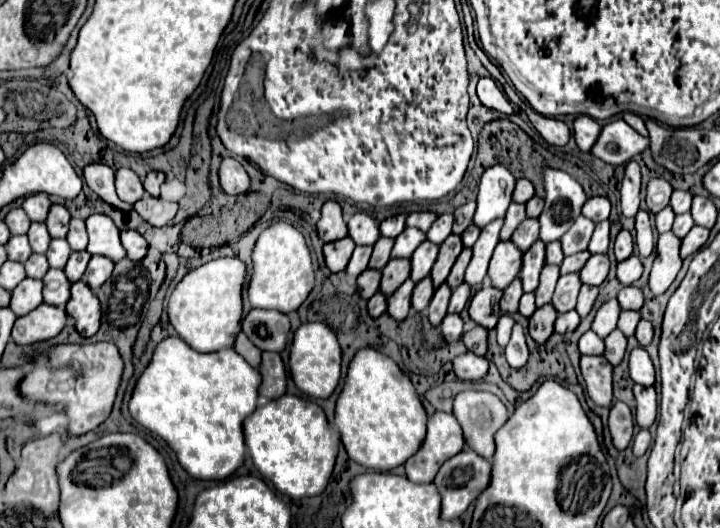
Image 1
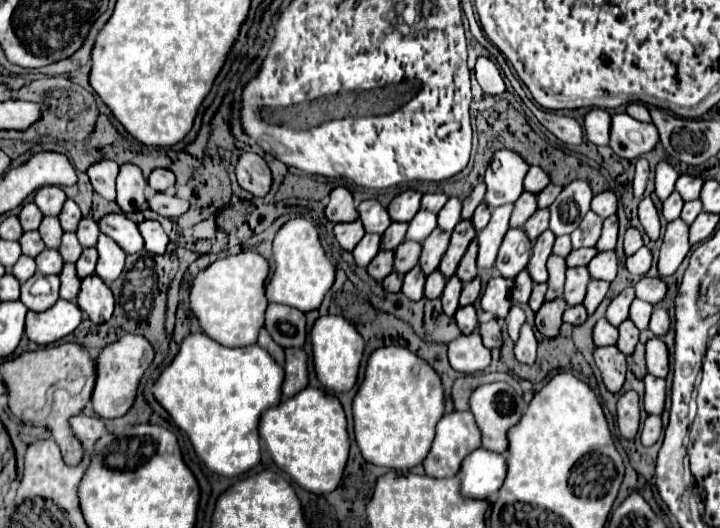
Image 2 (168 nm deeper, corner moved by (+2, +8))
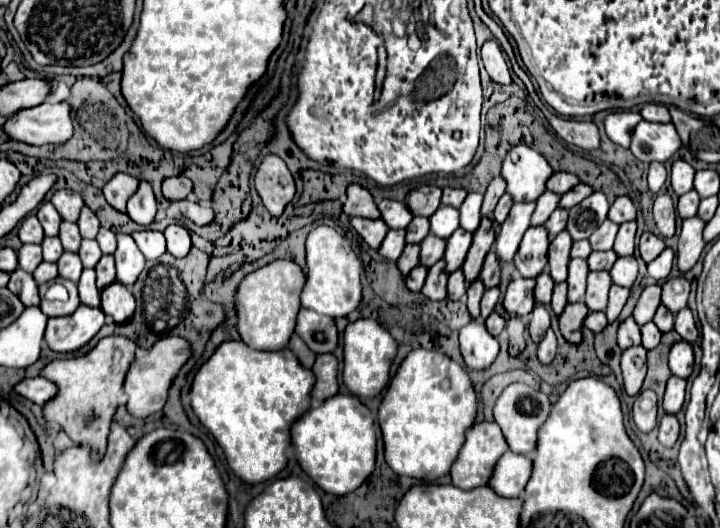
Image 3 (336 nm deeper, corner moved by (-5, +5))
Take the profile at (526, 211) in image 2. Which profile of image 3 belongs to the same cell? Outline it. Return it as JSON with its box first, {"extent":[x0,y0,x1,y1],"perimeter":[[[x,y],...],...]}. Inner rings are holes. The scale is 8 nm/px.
{"extent":[532,191,560,225],"perimeter":[[[546,191],[538,197],[536,201],[536,211],[532,215],[532,225],[544,225],[548,221],[548,217],[552,215],[552,211],[558,207],[560,203],[560,195],[558,193],[552,193],[552,191]]]}

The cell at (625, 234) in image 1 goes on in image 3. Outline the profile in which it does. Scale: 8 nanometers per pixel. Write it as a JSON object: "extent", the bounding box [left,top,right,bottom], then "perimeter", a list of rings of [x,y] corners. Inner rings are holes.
{"extent":[638,233,666,263],"perimeter":[[[642,233],[638,247],[640,247],[642,259],[644,259],[646,263],[650,263],[652,259],[656,259],[656,257],[666,249],[666,243],[664,243],[660,237],[656,237],[654,233]]]}

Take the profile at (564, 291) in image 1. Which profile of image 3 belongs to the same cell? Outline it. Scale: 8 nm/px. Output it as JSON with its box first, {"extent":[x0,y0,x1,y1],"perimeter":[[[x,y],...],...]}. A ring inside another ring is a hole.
{"extent":[586,271,612,311],"perimeter":[[[592,271],[588,275],[586,305],[590,311],[604,311],[604,307],[608,305],[610,285],[612,285],[612,277],[608,271]]]}

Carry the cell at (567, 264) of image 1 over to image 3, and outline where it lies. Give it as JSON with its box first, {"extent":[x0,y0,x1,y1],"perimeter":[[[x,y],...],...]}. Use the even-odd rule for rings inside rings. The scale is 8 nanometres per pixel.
{"extent":[588,249,618,271],"perimeter":[[[610,249],[610,251],[604,251],[604,253],[592,253],[588,257],[588,267],[590,271],[610,271],[612,269],[612,263],[616,263],[618,255]]]}

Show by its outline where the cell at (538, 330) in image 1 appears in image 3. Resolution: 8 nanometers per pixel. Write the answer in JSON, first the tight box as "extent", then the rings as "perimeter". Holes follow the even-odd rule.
{"extent":[560,303,588,343],"perimeter":[[[568,303],[564,313],[560,315],[560,331],[570,343],[580,343],[582,341],[582,325],[588,315],[588,307],[584,303]]]}

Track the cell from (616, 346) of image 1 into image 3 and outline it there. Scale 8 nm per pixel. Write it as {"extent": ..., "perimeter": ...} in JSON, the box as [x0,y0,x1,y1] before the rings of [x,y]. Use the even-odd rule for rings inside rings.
{"extent":[642,323,662,349],"perimeter":[[[654,323],[642,325],[642,345],[644,345],[646,349],[658,347],[660,339],[662,339],[662,331],[658,331],[658,327],[656,327]]]}

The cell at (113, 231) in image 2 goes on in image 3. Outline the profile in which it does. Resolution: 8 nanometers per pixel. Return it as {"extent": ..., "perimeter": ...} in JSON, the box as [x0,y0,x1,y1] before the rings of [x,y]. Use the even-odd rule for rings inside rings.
{"extent":[132,229,166,259],"perimeter":[[[142,229],[138,233],[132,233],[132,237],[140,247],[140,251],[146,255],[146,259],[158,259],[160,255],[166,253],[166,239],[162,231]]]}

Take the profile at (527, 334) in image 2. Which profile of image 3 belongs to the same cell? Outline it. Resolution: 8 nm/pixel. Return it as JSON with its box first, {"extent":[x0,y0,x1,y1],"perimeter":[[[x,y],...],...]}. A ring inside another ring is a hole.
{"extent":[538,329,558,363],"perimeter":[[[550,329],[546,333],[546,337],[540,341],[538,345],[538,359],[542,363],[552,363],[554,357],[556,357],[556,351],[558,351],[558,341],[556,341],[556,333]]]}

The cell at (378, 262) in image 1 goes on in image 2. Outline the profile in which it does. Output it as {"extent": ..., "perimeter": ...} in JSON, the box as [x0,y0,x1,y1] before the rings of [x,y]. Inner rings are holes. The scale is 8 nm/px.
{"extent":[381,222,407,250],"perimeter":[[[393,222],[381,236],[381,250],[395,250],[405,236],[407,224],[405,222]]]}

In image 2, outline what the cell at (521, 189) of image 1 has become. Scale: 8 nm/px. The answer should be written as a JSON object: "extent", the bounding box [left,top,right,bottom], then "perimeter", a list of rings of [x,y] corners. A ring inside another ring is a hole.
{"extent":[523,166,549,194],"perimeter":[[[531,166],[529,172],[527,172],[527,176],[525,176],[525,180],[523,180],[523,184],[525,184],[527,192],[539,194],[549,184],[549,176],[539,166]]]}

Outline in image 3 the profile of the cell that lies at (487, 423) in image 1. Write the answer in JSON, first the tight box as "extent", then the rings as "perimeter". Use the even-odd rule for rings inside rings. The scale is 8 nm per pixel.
{"extent":[494,383,552,455],"perimeter":[[[512,383],[500,395],[500,399],[494,407],[494,419],[500,425],[500,429],[504,431],[504,437],[514,453],[534,455],[536,453],[536,433],[542,427],[542,423],[548,419],[550,411],[552,411],[552,403],[546,393],[536,391],[524,383]]]}

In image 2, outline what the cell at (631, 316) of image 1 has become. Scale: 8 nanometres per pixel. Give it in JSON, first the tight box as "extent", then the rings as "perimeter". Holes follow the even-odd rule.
{"extent":[629,300,653,330],"perimeter":[[[633,300],[631,308],[629,308],[629,320],[633,320],[633,324],[635,324],[639,330],[645,330],[647,324],[649,324],[651,310],[653,310],[653,306],[651,306],[649,302]]]}

